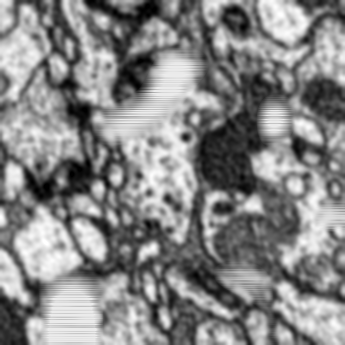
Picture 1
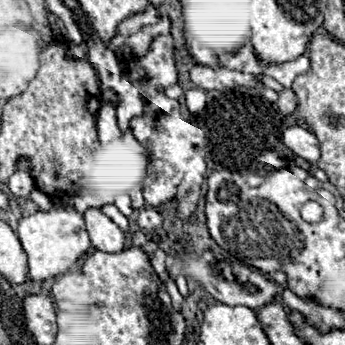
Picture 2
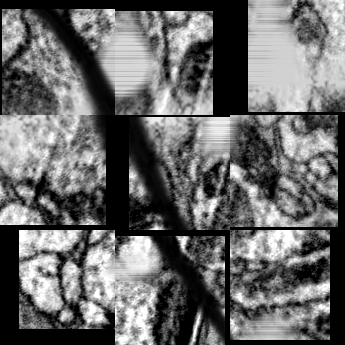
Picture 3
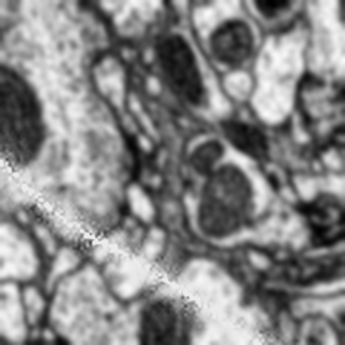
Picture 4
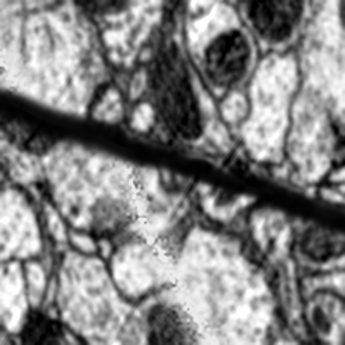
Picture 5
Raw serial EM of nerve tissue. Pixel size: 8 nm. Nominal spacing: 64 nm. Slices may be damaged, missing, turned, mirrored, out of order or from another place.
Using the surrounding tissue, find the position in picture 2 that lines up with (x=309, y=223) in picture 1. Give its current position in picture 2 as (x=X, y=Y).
(x=324, y=249)

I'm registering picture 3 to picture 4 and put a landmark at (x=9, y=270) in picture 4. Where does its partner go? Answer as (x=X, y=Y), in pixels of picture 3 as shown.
(x=41, y=240)

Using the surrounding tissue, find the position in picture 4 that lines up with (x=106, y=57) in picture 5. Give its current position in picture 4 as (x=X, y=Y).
(x=112, y=36)

